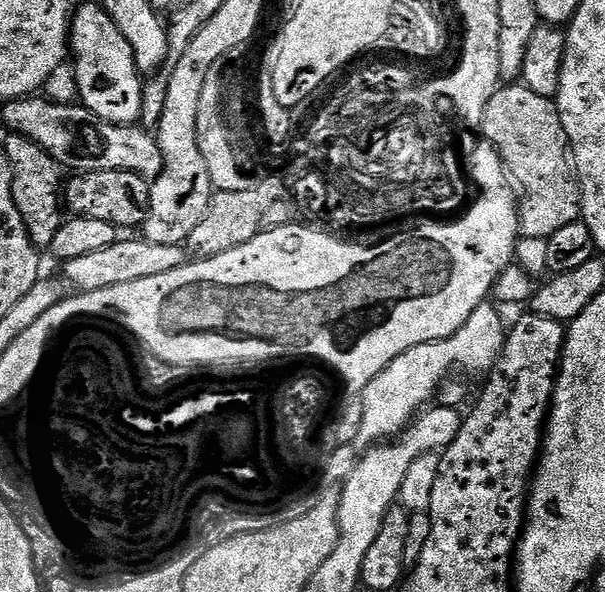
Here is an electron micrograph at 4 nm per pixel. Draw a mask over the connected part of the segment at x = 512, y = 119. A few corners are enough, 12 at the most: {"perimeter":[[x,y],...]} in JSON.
{"perimeter":[[501,85],[483,137],[518,187],[520,232],[581,221],[553,99]]}

